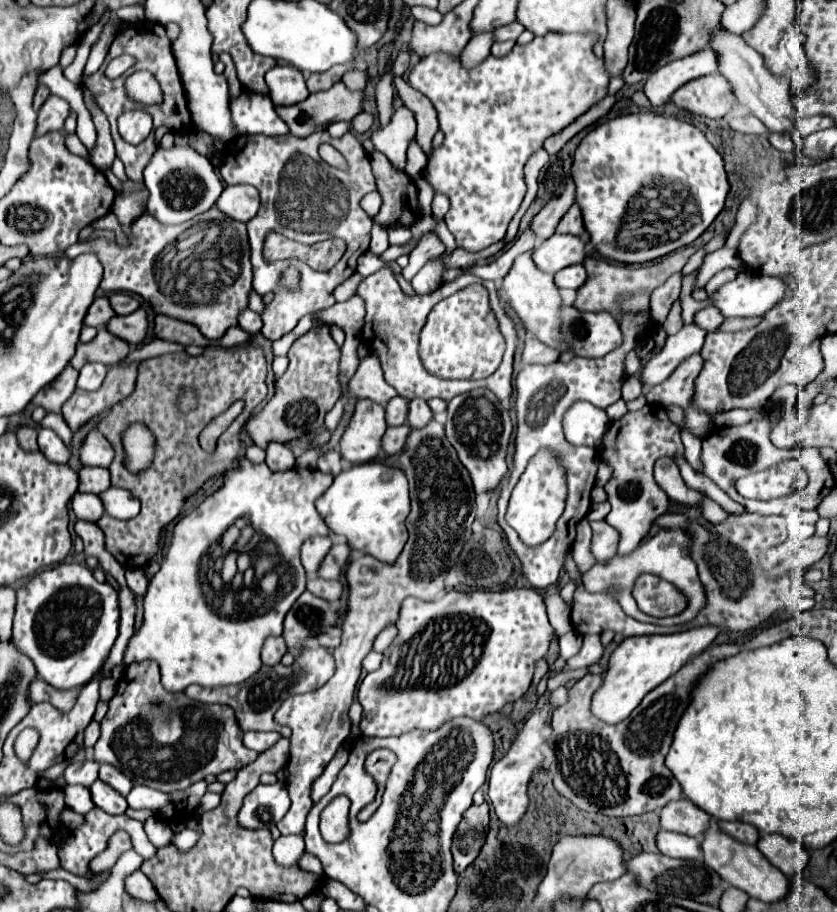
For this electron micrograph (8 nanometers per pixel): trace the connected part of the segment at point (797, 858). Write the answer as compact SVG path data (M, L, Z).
M763 834L757 842L757 848L775 868L779 868L789 878L801 872L809 860L809 850L803 850L803 844L783 834Z

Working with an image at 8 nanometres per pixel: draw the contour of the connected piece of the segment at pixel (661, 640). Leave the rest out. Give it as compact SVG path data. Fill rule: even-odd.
M693 628L689 632L677 632L669 636L637 636L625 638L611 654L603 684L597 688L591 700L591 712L607 724L619 724L625 720L643 700L647 692L671 678L693 652L703 652L711 646L719 628Z

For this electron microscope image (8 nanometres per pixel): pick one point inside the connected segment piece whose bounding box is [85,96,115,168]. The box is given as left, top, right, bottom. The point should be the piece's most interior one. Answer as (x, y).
(103, 154)

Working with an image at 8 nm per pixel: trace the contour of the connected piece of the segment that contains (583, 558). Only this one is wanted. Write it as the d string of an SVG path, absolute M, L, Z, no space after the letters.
M583 518L577 524L577 538L575 538L575 544L573 544L573 560L577 564L579 574L589 570L595 562L595 556L591 554L589 546L591 546L591 528L589 528L587 518Z

